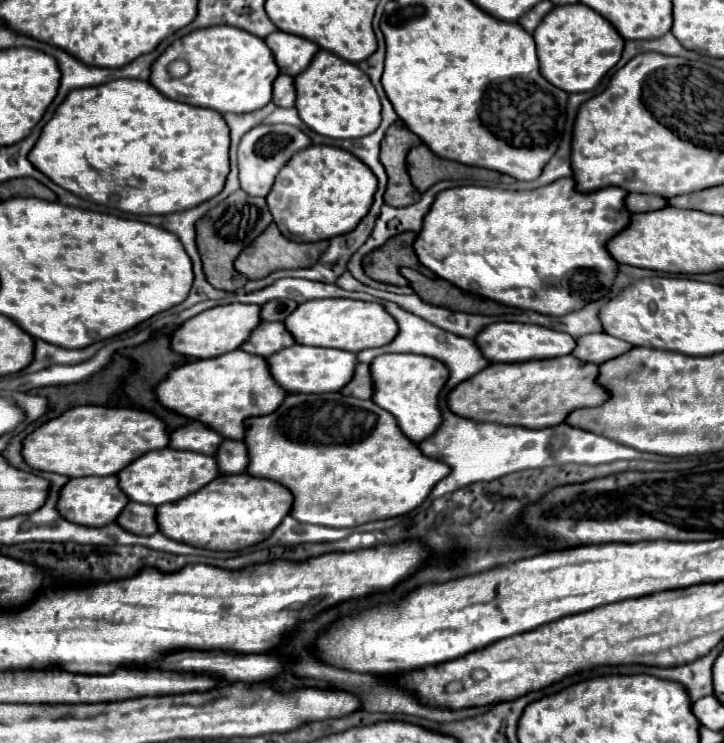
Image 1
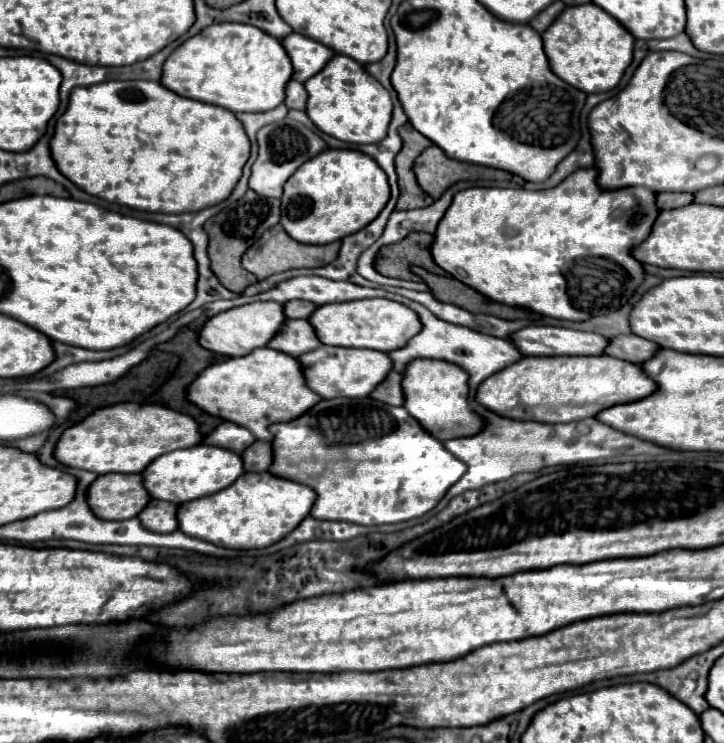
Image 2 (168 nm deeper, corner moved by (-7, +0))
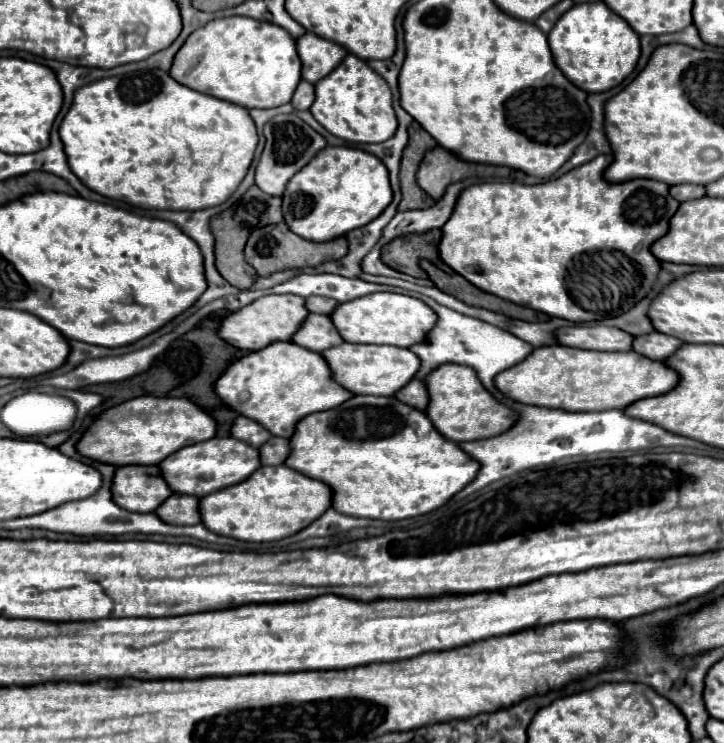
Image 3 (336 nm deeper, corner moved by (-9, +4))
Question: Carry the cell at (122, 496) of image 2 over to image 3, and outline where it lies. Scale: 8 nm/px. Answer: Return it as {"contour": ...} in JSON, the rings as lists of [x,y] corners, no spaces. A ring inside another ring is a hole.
{"contour":[[[121,466],[113,480],[113,500],[131,512],[155,512],[163,500],[171,496],[171,488],[163,480],[159,466]]]}

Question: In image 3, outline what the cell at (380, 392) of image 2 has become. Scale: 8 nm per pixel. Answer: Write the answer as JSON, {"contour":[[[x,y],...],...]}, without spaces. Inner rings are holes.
{"contour":[[[411,380],[411,384],[401,388],[401,392],[397,392],[395,398],[413,406],[413,408],[423,410],[423,412],[427,410],[427,404],[429,404],[429,394],[427,394],[425,382],[421,382],[421,380]]]}

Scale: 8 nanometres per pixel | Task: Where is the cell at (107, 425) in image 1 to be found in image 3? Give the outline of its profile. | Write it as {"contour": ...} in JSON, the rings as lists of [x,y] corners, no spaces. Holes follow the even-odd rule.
{"contour":[[[139,396],[99,414],[77,442],[77,452],[85,458],[115,466],[159,464],[179,448],[213,438],[215,430],[215,420],[187,398]]]}

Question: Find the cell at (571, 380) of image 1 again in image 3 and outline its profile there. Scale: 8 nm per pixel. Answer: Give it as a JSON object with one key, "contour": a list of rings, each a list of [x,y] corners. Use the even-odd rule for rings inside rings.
{"contour":[[[561,344],[535,348],[521,364],[497,374],[495,378],[495,386],[515,402],[565,408],[571,412],[599,412],[611,408],[623,410],[635,400],[669,392],[677,382],[679,376],[675,376],[667,364],[653,362],[633,350],[597,352]]]}

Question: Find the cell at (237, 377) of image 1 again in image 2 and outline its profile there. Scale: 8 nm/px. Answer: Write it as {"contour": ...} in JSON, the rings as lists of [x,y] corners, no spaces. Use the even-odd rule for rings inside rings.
{"contour":[[[257,348],[241,358],[227,358],[207,366],[189,386],[187,400],[203,412],[249,428],[257,440],[269,442],[269,424],[289,422],[315,406],[321,398],[307,388],[297,358],[273,348]]]}

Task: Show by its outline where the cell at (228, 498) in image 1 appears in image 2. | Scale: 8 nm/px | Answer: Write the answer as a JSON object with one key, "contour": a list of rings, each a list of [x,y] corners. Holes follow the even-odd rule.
{"contour":[[[269,472],[259,474],[245,474],[237,484],[231,484],[225,488],[225,492],[217,492],[205,496],[205,500],[193,500],[193,504],[181,504],[177,510],[177,522],[179,530],[187,532],[187,536],[209,540],[211,544],[221,544],[225,548],[237,548],[237,550],[249,550],[249,548],[267,548],[281,540],[285,534],[289,534],[311,510],[315,502],[315,492],[303,484],[297,484],[293,480],[277,478]]]}

